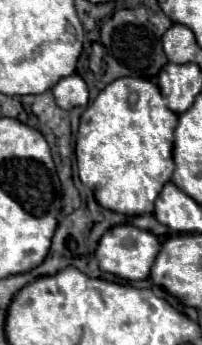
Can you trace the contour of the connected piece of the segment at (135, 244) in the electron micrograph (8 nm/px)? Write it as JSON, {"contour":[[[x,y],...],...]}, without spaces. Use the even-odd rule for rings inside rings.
{"contour":[[[116,225],[102,235],[96,249],[96,259],[102,271],[128,281],[136,281],[136,279],[146,279],[150,275],[150,267],[158,251],[160,251],[160,241],[150,231],[138,229],[134,225]]]}

